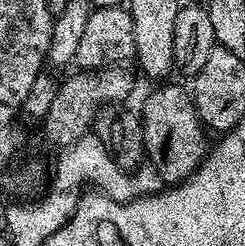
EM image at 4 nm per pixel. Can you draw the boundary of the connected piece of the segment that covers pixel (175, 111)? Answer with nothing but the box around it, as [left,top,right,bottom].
[140,85,208,186]

